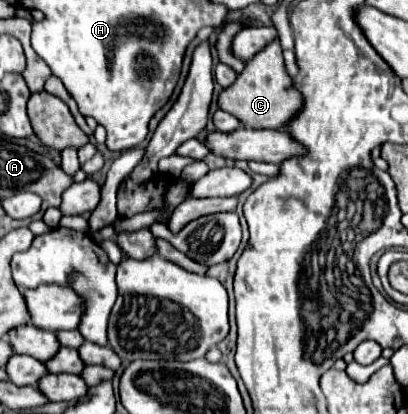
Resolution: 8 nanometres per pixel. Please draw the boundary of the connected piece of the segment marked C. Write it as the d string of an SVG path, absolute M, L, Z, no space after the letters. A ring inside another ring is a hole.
M274 38L274 42L270 42L268 46L264 46L244 68L242 74L238 74L236 82L230 88L224 88L218 96L218 106L220 110L234 114L244 126L248 128L282 128L302 106L302 96L294 90L292 86L292 78L284 72L284 60L282 60L282 48L280 48L280 40Z

